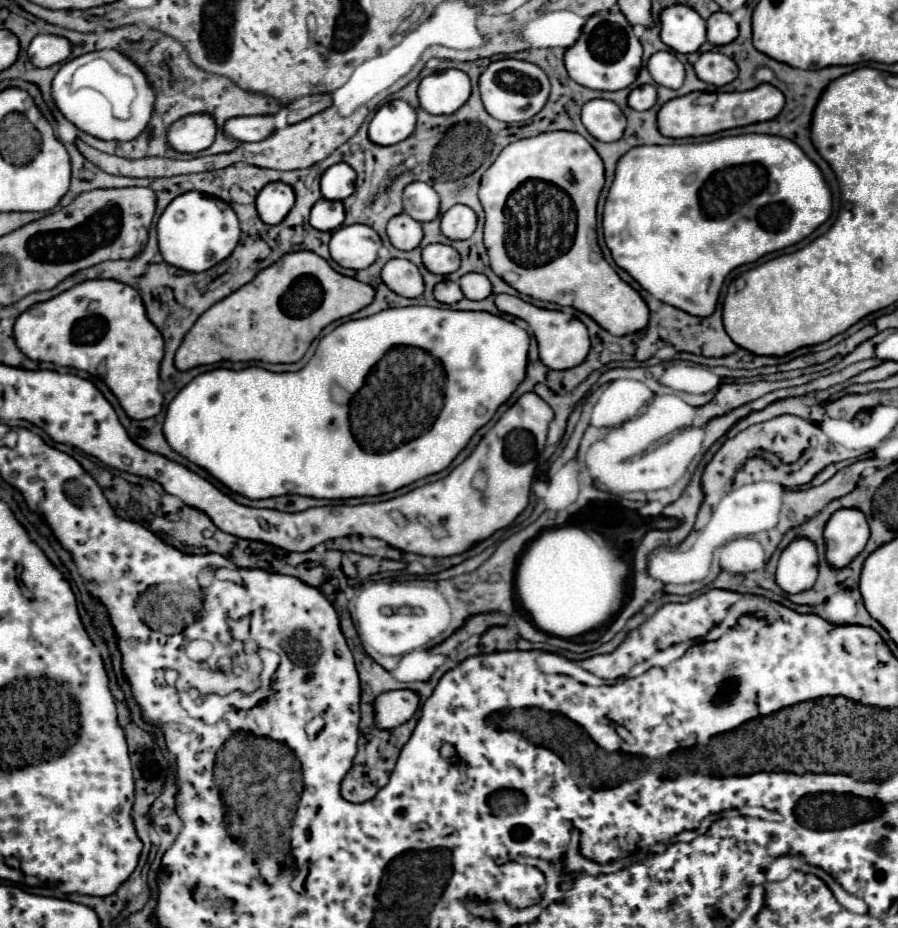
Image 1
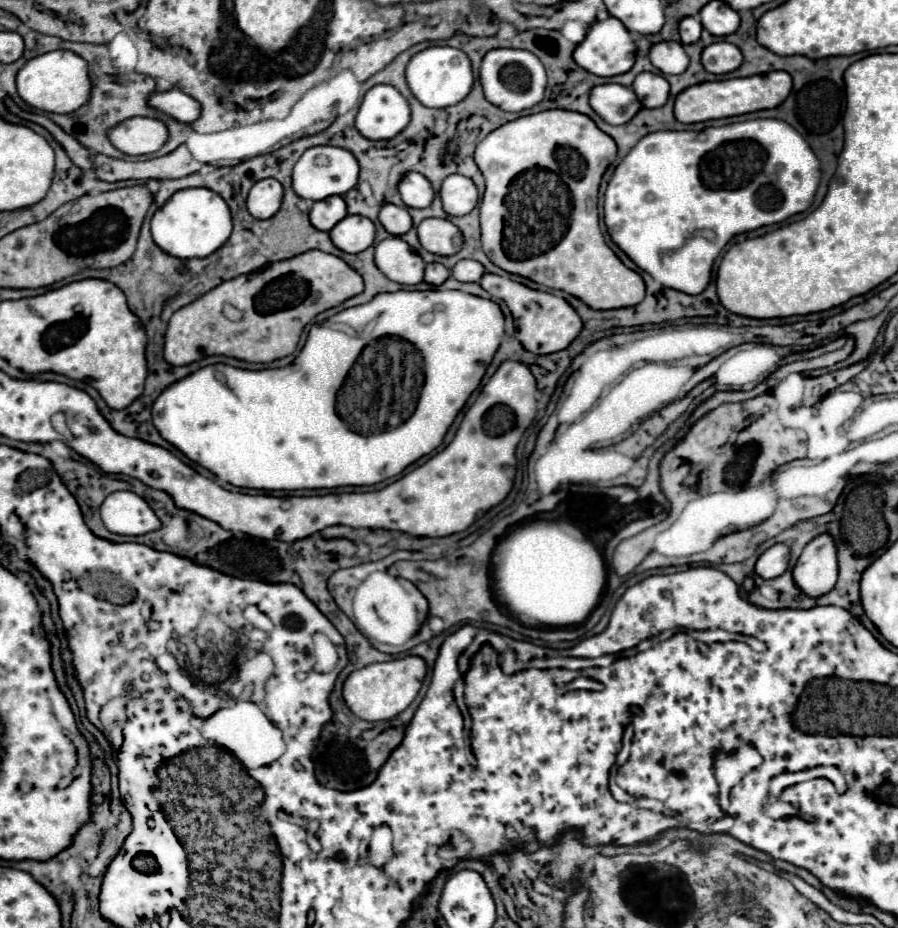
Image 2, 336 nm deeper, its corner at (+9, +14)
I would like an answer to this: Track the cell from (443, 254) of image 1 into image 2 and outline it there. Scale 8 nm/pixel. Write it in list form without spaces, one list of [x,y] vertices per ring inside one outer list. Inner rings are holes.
[[[426,218],[418,226],[422,248],[438,256],[452,256],[462,248],[462,232],[450,222],[440,218]]]

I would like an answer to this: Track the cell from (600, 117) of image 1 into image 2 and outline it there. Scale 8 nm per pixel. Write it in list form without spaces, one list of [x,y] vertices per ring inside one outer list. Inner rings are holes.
[[[600,84],[592,88],[590,106],[608,124],[626,124],[642,108],[634,90],[620,84]]]

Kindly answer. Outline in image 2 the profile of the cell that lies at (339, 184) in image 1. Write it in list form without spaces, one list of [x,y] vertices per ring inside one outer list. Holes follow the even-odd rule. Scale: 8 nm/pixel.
[[[314,146],[310,150],[306,150],[302,154],[302,158],[296,162],[294,166],[294,174],[292,174],[292,184],[294,184],[294,192],[300,198],[306,200],[324,200],[328,196],[342,196],[346,194],[350,188],[354,188],[358,182],[358,162],[356,158],[344,150],[344,148],[334,148],[334,146]]]

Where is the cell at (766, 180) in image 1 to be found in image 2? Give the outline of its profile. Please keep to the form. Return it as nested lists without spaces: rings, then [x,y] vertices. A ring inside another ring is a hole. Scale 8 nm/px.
[[[774,118],[746,120],[746,122],[734,122],[734,124],[720,126],[720,128],[706,128],[704,132],[692,132],[692,130],[688,130],[688,132],[650,132],[650,136],[644,136],[616,166],[616,170],[608,182],[606,194],[604,194],[604,214],[606,214],[604,222],[606,222],[606,230],[612,238],[612,242],[640,270],[648,272],[656,282],[660,282],[666,288],[674,288],[674,290],[680,290],[686,294],[698,294],[708,286],[708,282],[712,278],[714,260],[722,252],[722,248],[730,242],[732,236],[752,232],[762,226],[784,222],[786,218],[808,210],[814,202],[818,182],[820,182],[818,158],[814,156],[812,148],[806,144],[806,140],[802,140],[802,136],[798,132],[794,132],[794,128],[790,128],[790,124],[786,124],[784,120],[774,120]]]

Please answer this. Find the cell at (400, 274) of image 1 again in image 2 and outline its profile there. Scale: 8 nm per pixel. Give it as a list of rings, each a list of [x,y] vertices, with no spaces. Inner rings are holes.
[[[390,236],[376,246],[378,270],[394,282],[414,286],[422,282],[424,260],[398,236]]]

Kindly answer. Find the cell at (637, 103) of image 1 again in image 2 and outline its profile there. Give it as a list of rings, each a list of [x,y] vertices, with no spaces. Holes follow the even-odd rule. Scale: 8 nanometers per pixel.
[[[640,72],[632,84],[632,90],[636,92],[640,104],[644,108],[660,108],[668,100],[670,86],[664,76],[654,72]]]

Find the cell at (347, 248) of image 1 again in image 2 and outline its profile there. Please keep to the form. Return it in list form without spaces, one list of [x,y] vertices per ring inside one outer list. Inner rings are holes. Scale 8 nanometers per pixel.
[[[346,216],[330,230],[330,238],[336,248],[348,254],[358,254],[372,246],[374,224],[364,216]]]

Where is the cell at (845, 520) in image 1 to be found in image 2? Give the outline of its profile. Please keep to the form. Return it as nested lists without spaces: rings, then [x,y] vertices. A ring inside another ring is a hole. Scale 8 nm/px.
[[[818,534],[806,544],[794,570],[796,586],[808,596],[822,596],[830,592],[838,578],[838,552],[830,536]]]

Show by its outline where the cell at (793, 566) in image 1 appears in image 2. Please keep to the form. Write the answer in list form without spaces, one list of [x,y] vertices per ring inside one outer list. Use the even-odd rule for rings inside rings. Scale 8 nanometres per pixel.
[[[774,544],[768,548],[756,562],[756,574],[770,580],[776,576],[782,576],[790,562],[790,548],[786,544]]]

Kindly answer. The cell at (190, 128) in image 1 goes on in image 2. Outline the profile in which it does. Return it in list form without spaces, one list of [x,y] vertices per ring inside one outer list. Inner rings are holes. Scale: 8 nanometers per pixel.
[[[136,116],[112,128],[108,136],[118,150],[130,156],[138,156],[160,150],[168,140],[168,128],[158,118]]]

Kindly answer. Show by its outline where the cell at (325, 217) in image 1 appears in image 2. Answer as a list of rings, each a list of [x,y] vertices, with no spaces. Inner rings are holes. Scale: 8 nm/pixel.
[[[328,196],[326,200],[318,200],[310,210],[312,226],[324,232],[330,232],[344,216],[346,216],[346,204],[342,196]]]

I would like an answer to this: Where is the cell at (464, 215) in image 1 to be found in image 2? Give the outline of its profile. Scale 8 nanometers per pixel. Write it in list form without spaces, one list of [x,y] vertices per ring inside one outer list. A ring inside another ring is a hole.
[[[452,174],[442,182],[440,188],[444,212],[450,216],[466,216],[478,204],[478,190],[466,176]]]

